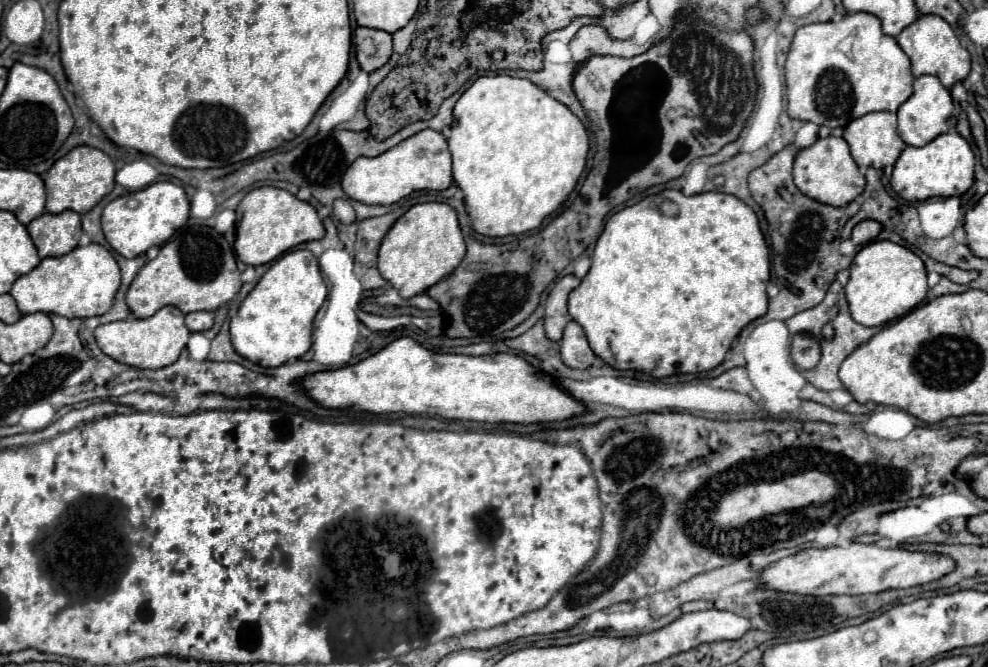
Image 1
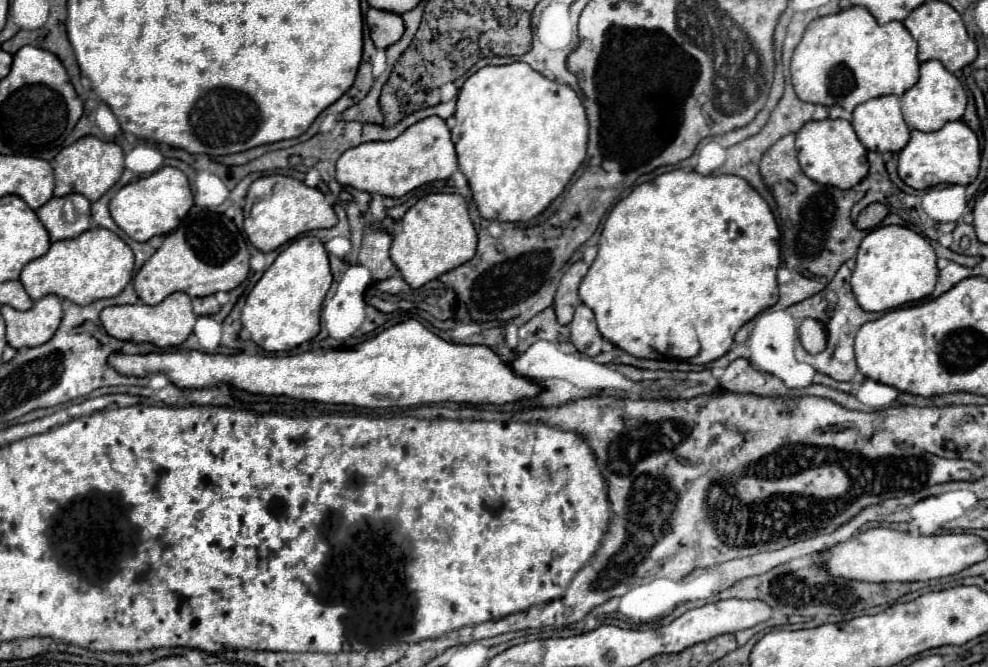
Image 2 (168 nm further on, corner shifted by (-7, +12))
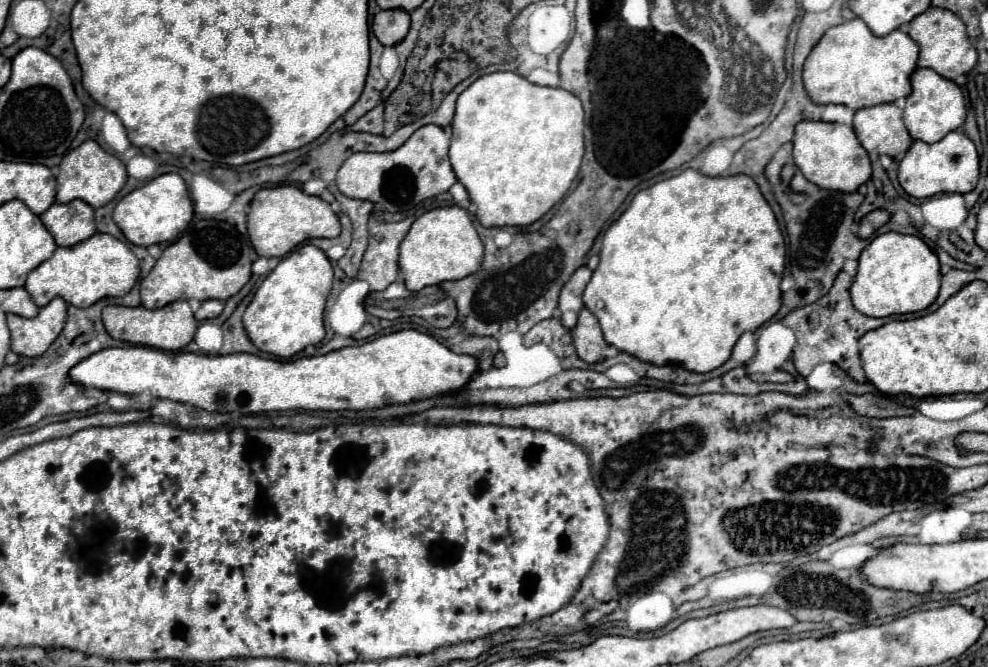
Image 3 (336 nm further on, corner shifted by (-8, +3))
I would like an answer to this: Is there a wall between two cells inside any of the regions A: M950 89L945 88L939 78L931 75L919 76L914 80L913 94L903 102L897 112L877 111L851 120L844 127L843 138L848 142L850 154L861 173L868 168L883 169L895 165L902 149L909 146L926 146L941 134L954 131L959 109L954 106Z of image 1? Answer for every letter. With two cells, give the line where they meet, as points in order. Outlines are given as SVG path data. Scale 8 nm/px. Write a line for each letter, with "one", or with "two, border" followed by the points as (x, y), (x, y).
A: two, border (896, 113), (896, 129), (906, 144)

